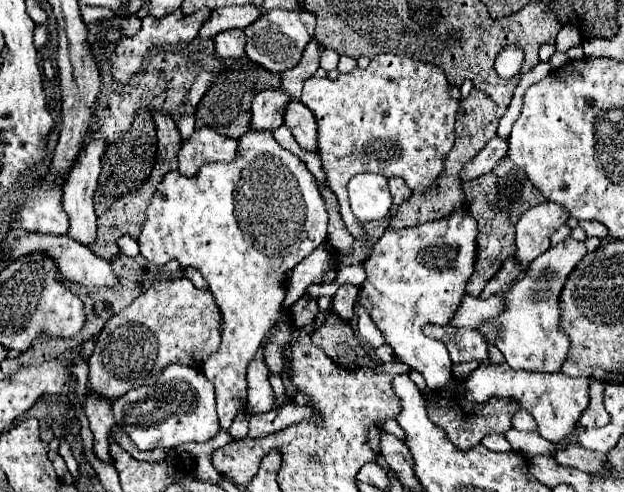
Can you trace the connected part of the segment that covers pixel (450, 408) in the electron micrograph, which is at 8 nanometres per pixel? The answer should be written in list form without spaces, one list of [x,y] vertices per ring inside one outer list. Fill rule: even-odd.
[[[456,379],[456,387],[452,387],[452,391],[440,391],[440,393],[434,393],[434,403],[432,401],[426,401],[428,405],[428,415],[430,419],[444,427],[448,437],[452,439],[452,443],[460,449],[468,449],[468,447],[474,447],[476,443],[482,441],[482,437],[486,437],[488,433],[504,433],[508,431],[512,425],[510,425],[510,417],[520,411],[520,407],[516,403],[510,403],[508,399],[490,399],[488,403],[484,405],[470,405],[464,395],[460,393],[460,387],[462,387],[462,379],[458,381]]]

